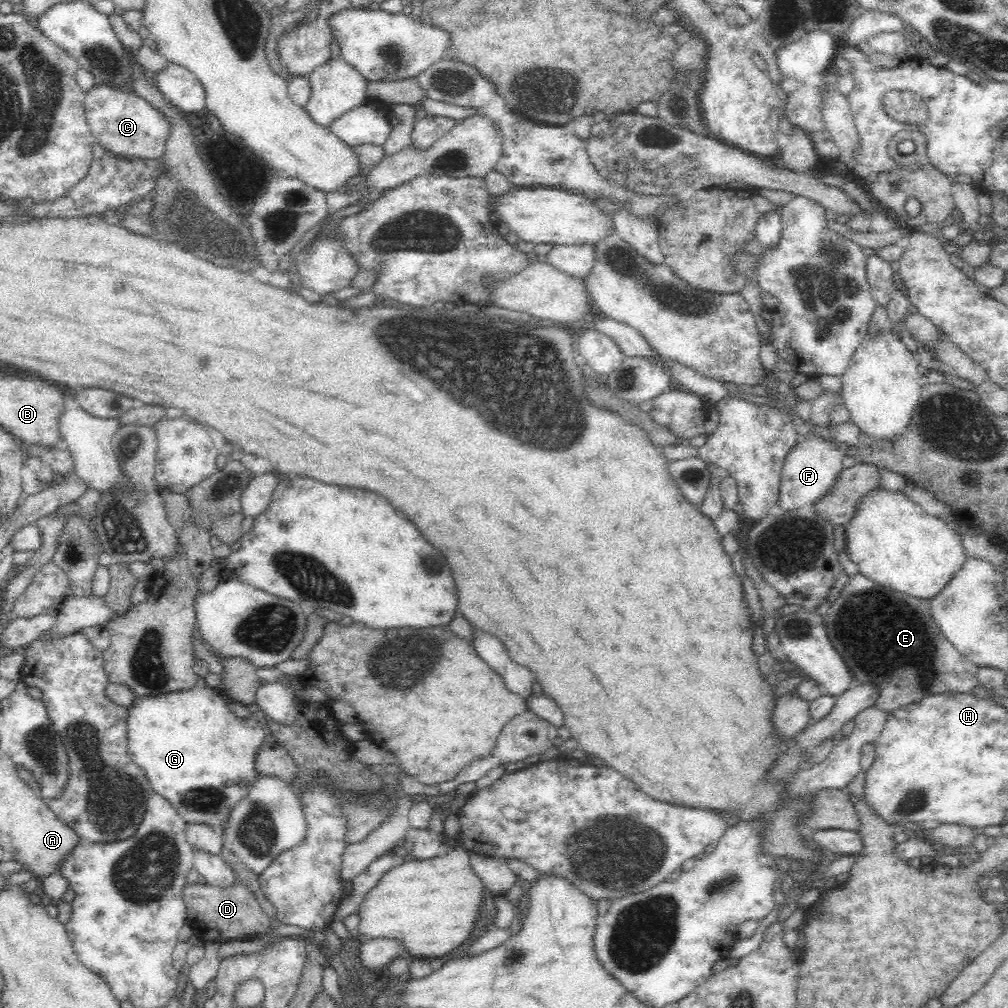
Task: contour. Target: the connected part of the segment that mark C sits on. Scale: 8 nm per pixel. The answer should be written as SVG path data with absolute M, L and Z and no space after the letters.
M95 85L86 91L85 115L95 141L107 152L129 159L157 158L165 155L173 122L167 112L156 104L133 93L113 89L106 85Z

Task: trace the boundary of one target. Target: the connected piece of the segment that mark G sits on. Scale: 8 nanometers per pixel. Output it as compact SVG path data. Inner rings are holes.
M200 679L195 689L136 699L129 706L128 753L147 774L153 792L164 795L188 825L206 825L224 836L231 814L246 800L259 781L260 750L269 737L263 724L250 716L234 714L224 696Z

